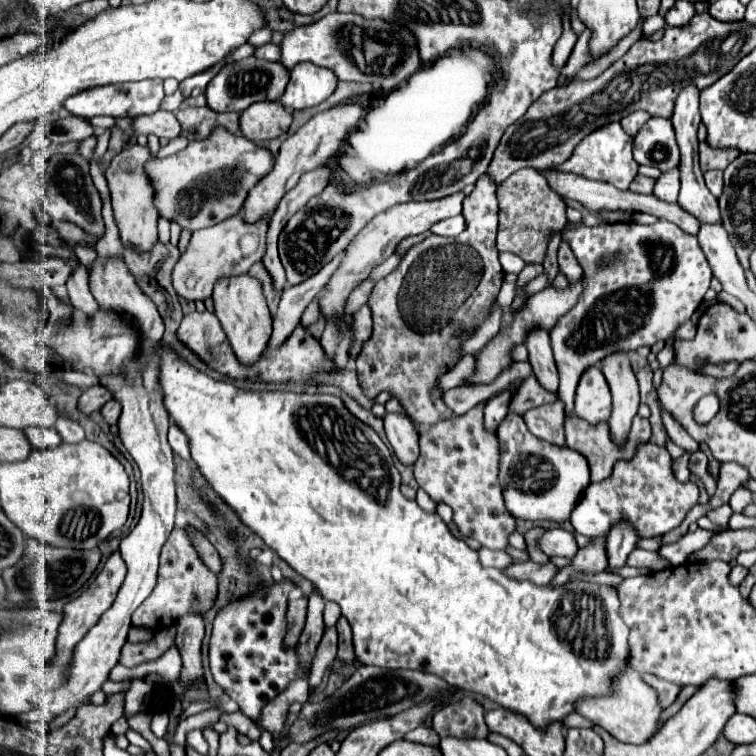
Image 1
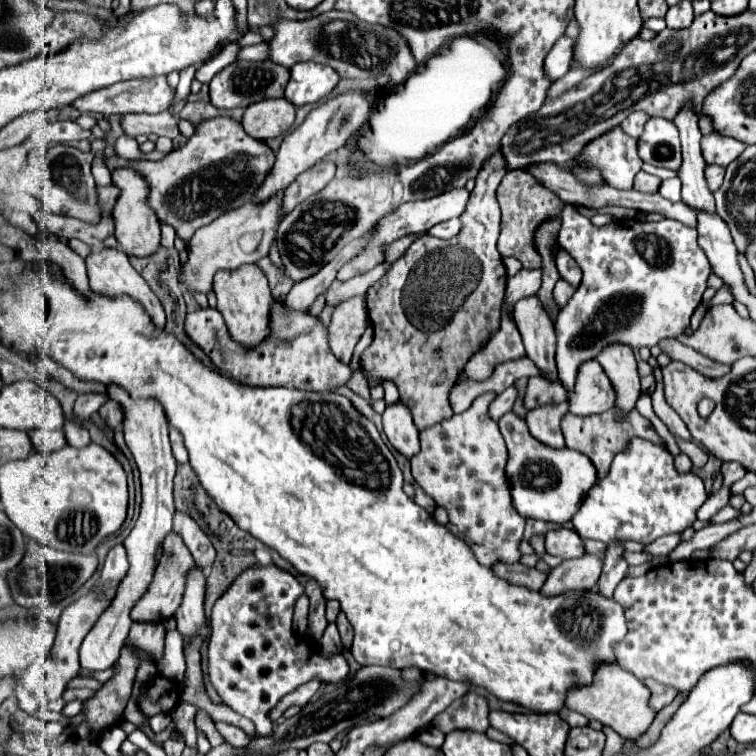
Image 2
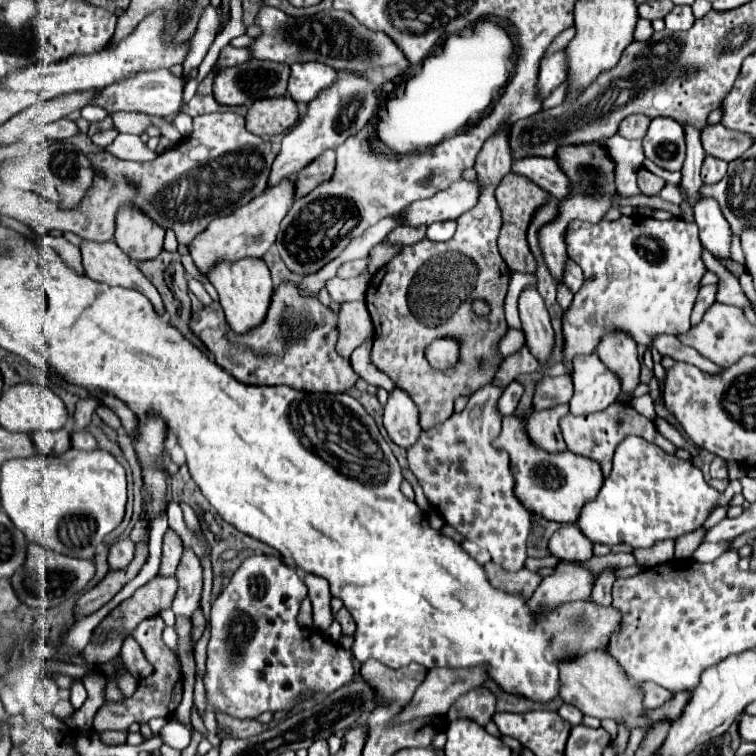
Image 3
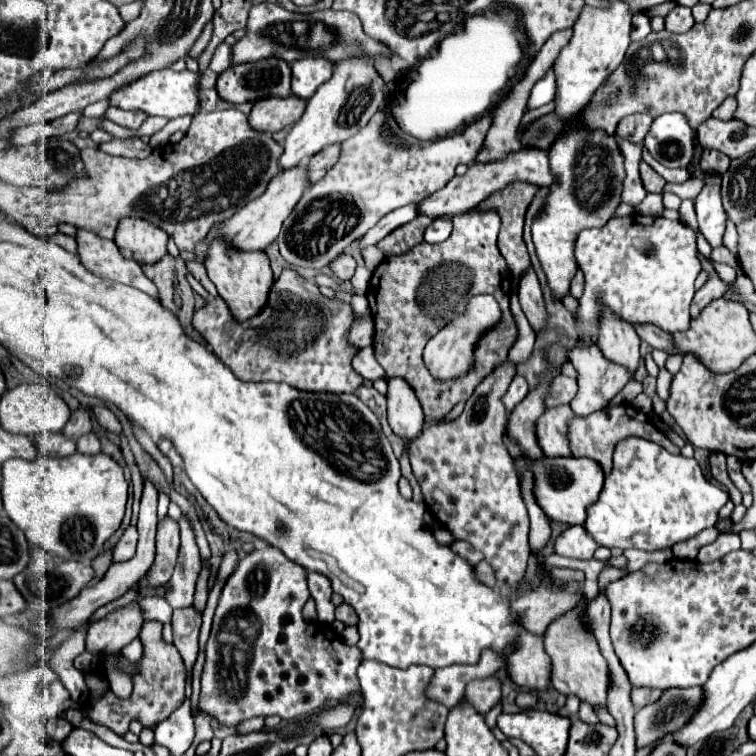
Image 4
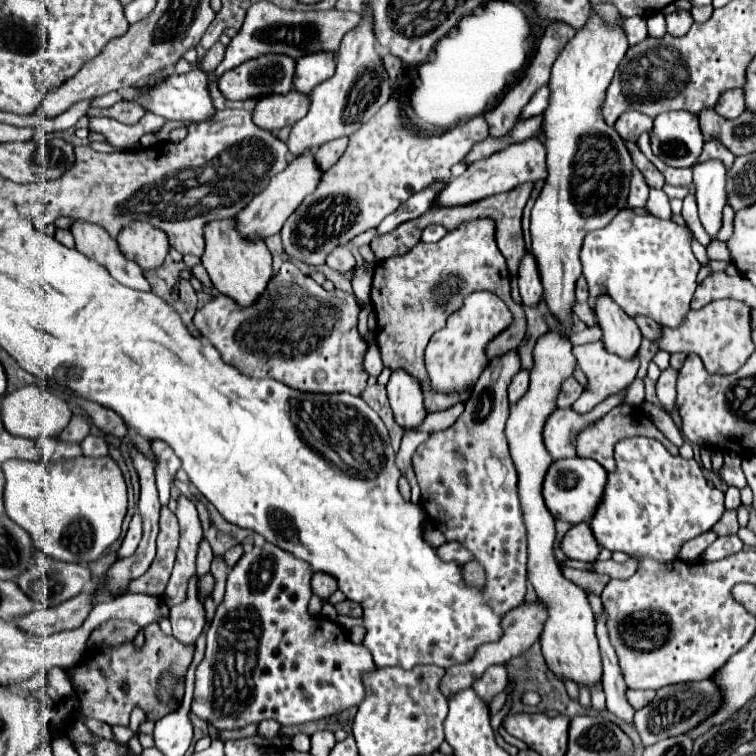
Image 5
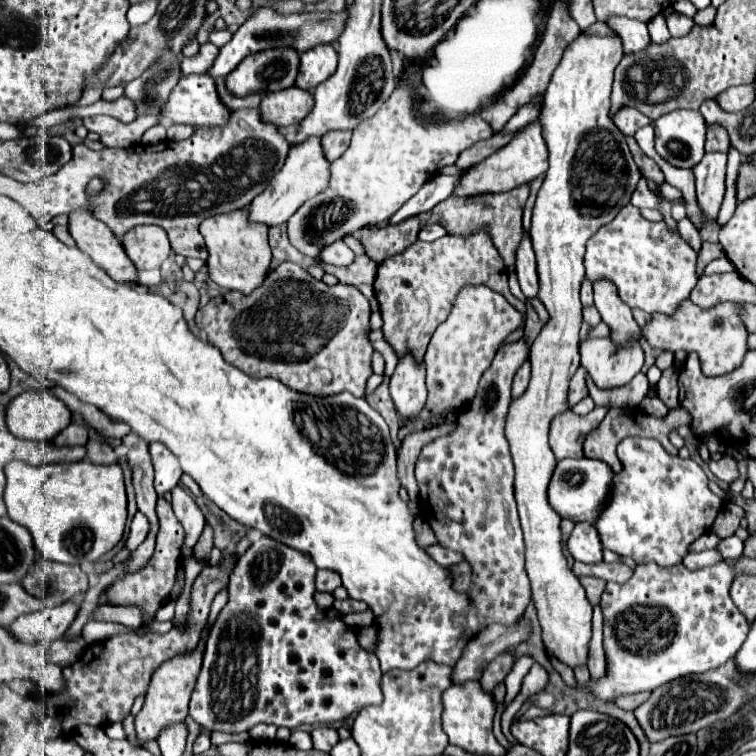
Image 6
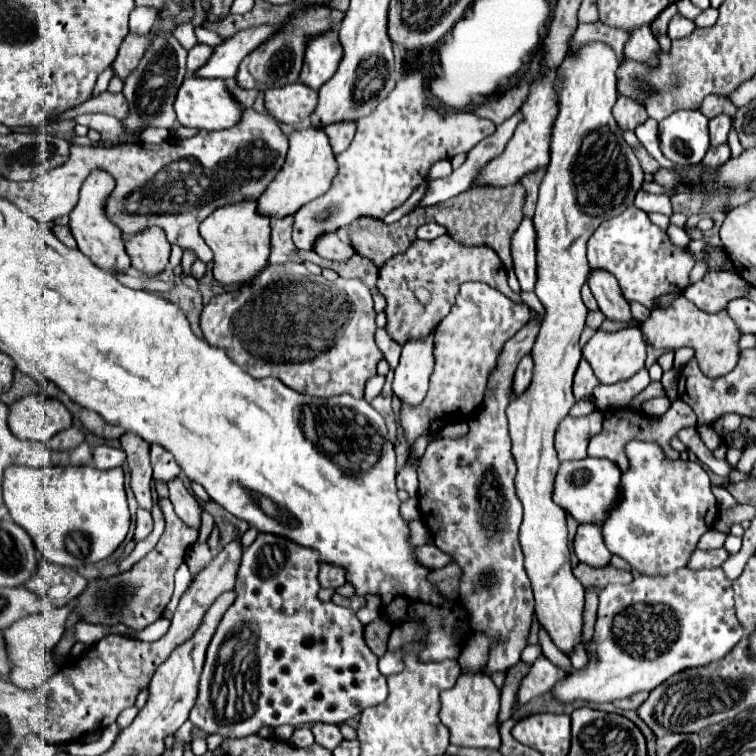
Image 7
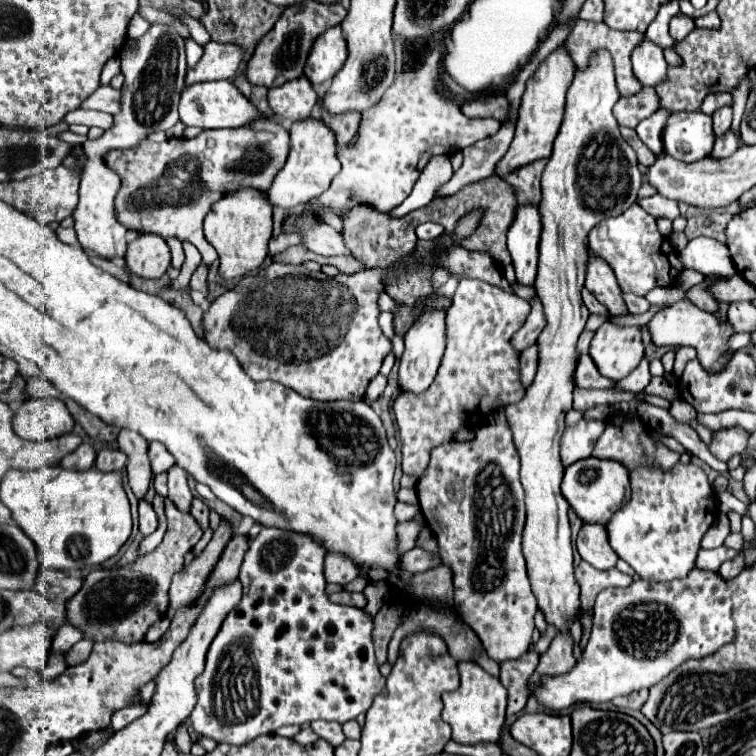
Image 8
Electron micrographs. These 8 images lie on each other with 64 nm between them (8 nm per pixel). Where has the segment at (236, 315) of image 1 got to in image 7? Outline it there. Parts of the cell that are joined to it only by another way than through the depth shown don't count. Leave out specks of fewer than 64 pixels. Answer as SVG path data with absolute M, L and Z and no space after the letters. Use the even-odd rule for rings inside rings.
M240 200L216 208L216 212L200 224L200 234L214 252L214 278L222 284L250 282L268 264L270 220L256 212L256 200Z

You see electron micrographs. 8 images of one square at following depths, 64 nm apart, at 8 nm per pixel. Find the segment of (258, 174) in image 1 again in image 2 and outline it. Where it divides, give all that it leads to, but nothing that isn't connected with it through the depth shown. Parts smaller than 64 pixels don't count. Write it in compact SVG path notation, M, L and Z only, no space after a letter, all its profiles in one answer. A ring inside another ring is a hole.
M216 116L198 122L194 136L178 150L172 150L158 162L124 160L102 156L106 168L136 168L148 184L148 206L162 224L170 224L178 238L188 242L194 232L214 218L254 200L264 176L274 164L274 152L266 142L248 136L242 124L228 116Z

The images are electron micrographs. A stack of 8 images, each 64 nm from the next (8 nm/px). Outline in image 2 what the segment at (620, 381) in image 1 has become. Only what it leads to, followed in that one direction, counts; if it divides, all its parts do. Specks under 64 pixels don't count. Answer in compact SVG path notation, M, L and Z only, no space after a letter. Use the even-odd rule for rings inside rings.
M612 344L612 348L604 348L596 360L612 380L616 390L616 406L622 412L632 410L640 396L640 376L634 350L626 344Z

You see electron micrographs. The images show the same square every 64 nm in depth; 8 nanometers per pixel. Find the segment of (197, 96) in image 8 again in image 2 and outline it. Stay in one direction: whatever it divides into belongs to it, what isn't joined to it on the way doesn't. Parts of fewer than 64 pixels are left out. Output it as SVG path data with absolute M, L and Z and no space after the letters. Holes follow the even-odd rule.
M154 76L144 80L126 80L120 84L112 84L108 88L100 88L96 92L90 92L78 100L72 102L74 108L84 112L100 112L104 116L110 114L128 114L128 112L144 112L144 114L158 114L172 108L172 100L176 96L176 88L172 88L166 80L166 76Z

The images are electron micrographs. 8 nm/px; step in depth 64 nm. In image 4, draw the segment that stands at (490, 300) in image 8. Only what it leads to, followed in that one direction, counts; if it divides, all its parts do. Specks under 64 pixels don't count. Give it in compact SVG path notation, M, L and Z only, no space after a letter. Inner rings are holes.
M478 294L468 300L466 310L462 316L456 316L456 320L450 320L424 348L424 364L430 370L430 374L436 380L456 380L460 376L466 376L474 368L474 352L480 338L484 338L484 332L490 332L496 324L502 320L502 310L494 296L490 294Z

